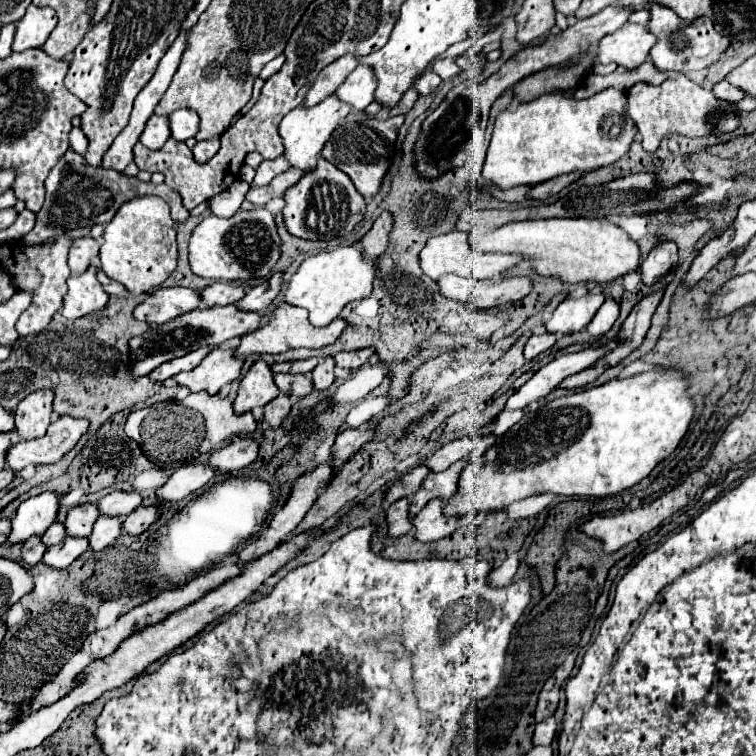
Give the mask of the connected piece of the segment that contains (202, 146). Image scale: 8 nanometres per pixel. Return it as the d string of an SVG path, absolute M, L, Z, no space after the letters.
M217 138L215 140L203 140L203 142L197 142L195 144L193 156L195 156L195 160L199 164L203 164L203 162L211 160L217 154L217 150L219 150L219 140Z

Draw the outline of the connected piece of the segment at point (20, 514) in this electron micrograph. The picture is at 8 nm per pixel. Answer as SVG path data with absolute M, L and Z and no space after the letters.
M43 492L19 504L15 516L11 518L11 534L7 542L11 546L27 542L31 536L43 536L47 526L55 522L59 508L59 496L53 492Z

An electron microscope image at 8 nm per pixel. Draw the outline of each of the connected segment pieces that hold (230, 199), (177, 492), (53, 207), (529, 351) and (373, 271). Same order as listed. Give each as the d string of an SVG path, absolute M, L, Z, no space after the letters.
M235 180L227 190L223 190L221 194L217 194L217 196L213 196L209 200L209 206L211 206L213 214L217 214L217 216L233 216L241 208L241 200L245 200L247 190L249 190L247 182Z
M207 464L181 466L169 476L169 480L161 488L157 488L157 494L155 494L157 502L179 502L179 500L183 500L189 494L203 488L213 478L213 474L215 474L215 470L209 468Z
M69 148L63 160L59 160L59 164L51 170L49 178L45 180L45 188L47 188L45 204L37 214L35 228L23 238L23 244L39 244L49 236L59 236L59 234L65 234L67 230L81 228L81 226L91 228L93 224L107 224L123 202L137 196L147 196L147 194L161 196L171 206L171 218L175 222L185 222L191 216L189 210L183 206L183 200L179 198L179 194L167 188L165 184L157 186L153 182L141 182L137 178L125 176L115 170L105 172L103 168L93 168L73 148Z
M545 332L545 334L541 334L541 336L531 336L529 340L527 340L527 344L525 344L525 358L527 360L533 360L535 356L539 356L541 352L545 352L545 350L549 350L553 344L555 344L555 334L549 334L549 332Z
M343 246L333 252L321 252L303 260L297 274L291 278L285 292L285 302L301 306L309 312L313 326L327 326L331 320L339 318L343 306L353 300L363 300L371 294L373 282L377 278L377 262L369 260L359 246Z

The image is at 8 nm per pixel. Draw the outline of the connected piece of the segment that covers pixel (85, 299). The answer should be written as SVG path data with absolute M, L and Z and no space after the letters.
M91 266L79 276L71 276L67 280L67 294L61 308L61 314L69 320L83 318L91 312L103 310L109 302L109 294L101 288L101 282L97 280L97 268Z

